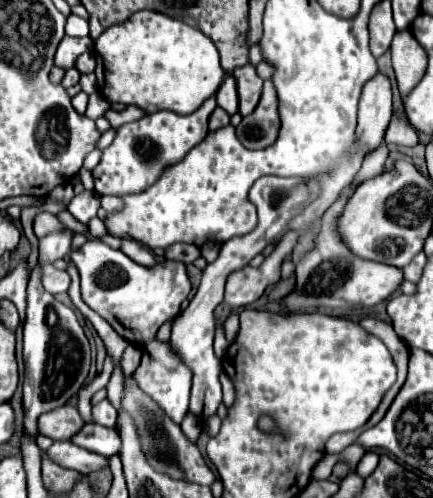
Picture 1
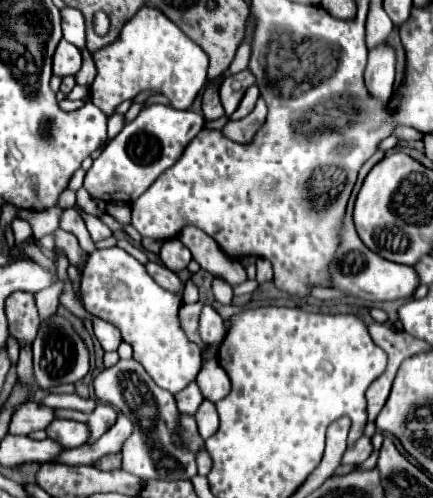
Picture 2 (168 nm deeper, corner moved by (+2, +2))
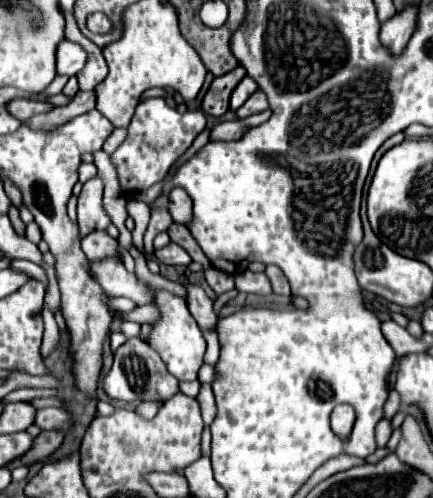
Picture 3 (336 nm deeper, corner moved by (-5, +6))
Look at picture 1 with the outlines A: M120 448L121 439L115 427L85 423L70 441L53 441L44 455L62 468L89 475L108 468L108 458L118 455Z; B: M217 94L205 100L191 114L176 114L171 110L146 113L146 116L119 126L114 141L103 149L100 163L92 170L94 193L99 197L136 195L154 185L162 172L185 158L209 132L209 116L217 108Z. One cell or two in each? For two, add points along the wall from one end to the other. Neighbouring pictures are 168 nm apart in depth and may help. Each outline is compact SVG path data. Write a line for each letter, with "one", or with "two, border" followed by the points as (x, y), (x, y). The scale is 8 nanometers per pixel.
A: two, border (68, 441), (90, 451), (97, 452), (107, 458)
B: one

